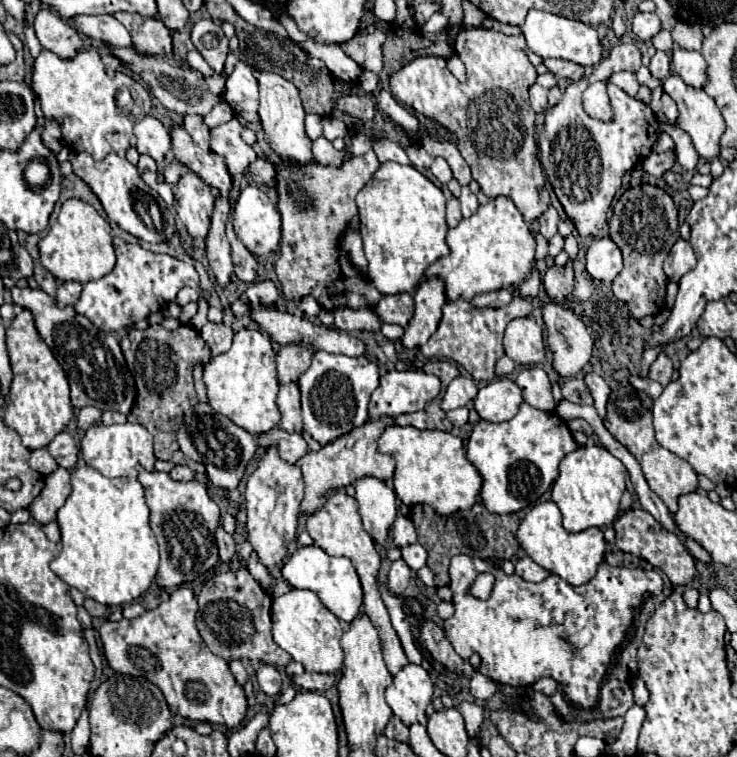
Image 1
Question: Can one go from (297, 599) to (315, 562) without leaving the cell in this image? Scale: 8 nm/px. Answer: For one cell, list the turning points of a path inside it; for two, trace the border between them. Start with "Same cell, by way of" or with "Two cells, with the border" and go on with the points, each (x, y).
Two cells, with the border (291, 587), (312, 590), (317, 595), (317, 598), (321, 600), (323, 606), (346, 625)

